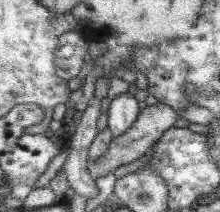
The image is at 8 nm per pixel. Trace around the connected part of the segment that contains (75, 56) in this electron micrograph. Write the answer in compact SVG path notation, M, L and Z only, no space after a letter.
M74 31L65 32L58 40L58 48L54 51L54 65L57 76L62 80L77 76L87 53L87 41Z

